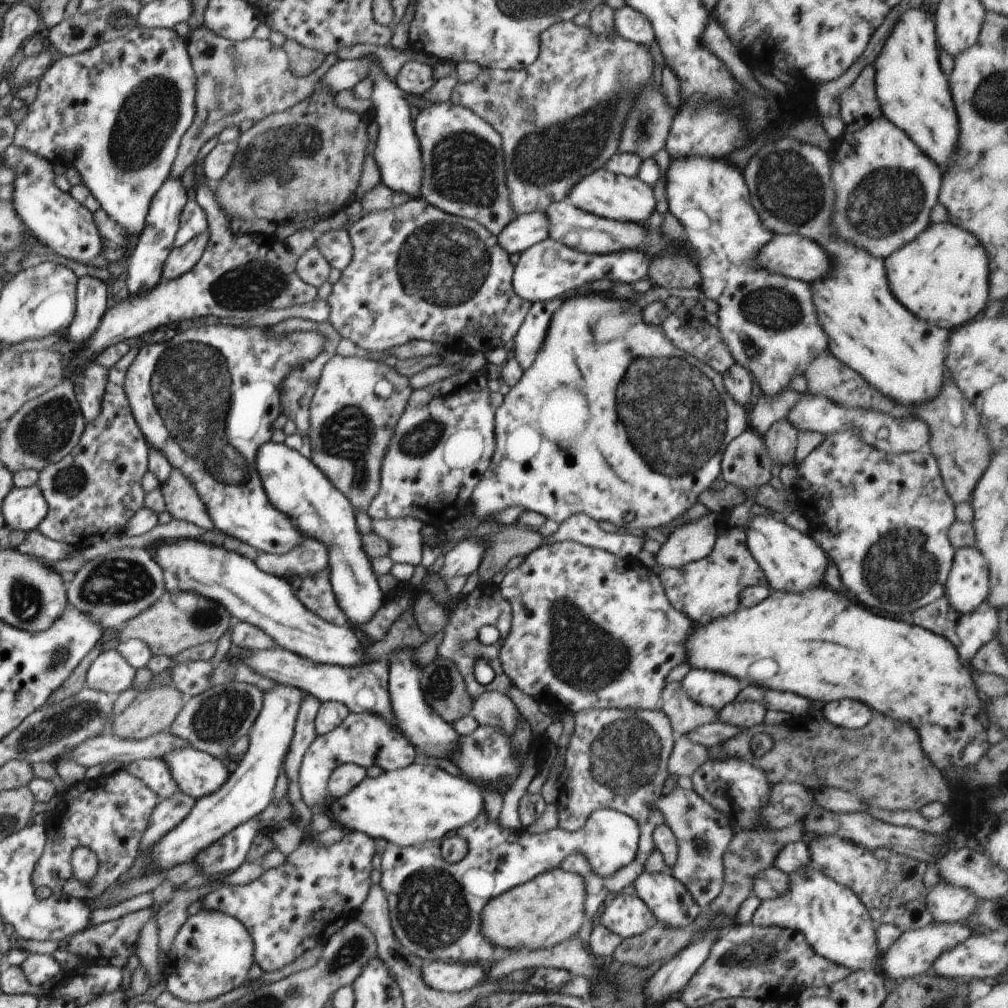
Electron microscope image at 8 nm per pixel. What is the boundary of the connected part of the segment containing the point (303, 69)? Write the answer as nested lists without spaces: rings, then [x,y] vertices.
[[[281,39],[279,41],[288,56],[292,74],[298,78],[306,77],[316,72],[324,63],[325,55],[322,52],[305,48],[294,40]]]

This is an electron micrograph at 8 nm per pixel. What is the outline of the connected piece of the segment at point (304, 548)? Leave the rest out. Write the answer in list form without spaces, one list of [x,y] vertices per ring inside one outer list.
[[[302,540],[294,552],[282,556],[260,554],[256,566],[262,572],[280,576],[280,578],[309,578],[324,574],[329,569],[328,546],[318,544],[316,540]]]

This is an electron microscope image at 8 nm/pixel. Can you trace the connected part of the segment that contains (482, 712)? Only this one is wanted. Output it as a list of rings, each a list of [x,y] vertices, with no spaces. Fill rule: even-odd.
[[[484,692],[473,702],[471,716],[478,725],[490,724],[508,736],[514,735],[520,713],[512,700],[500,692]]]

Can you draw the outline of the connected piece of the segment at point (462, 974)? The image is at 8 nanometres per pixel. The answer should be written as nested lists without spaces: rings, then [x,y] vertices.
[[[430,962],[422,966],[422,980],[433,990],[458,993],[474,988],[485,981],[485,973],[479,965],[459,964],[462,962]]]

